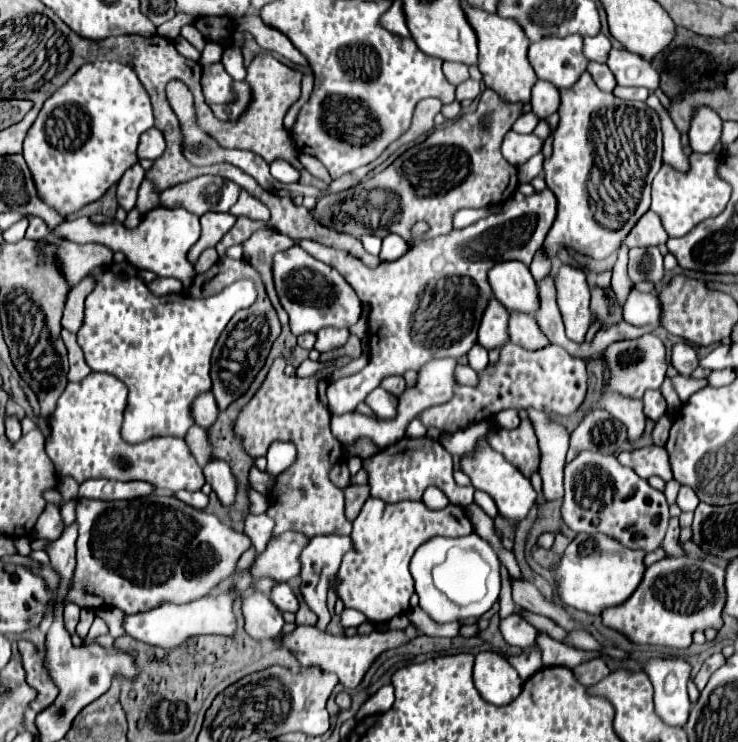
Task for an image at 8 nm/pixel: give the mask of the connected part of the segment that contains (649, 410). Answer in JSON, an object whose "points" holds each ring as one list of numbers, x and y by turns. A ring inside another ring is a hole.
{"points":[[659,390,645,392,645,396,643,396,643,408,645,408,645,416,647,418,651,418,651,420,661,418,667,412,667,404,665,404,663,394]]}

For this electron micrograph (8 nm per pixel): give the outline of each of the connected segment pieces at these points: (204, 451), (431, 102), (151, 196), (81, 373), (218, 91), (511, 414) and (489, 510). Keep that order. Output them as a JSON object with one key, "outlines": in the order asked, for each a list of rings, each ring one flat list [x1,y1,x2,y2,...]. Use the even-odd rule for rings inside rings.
{"outlines":[[[193,426,187,434,185,434,185,440,189,444,189,450,195,454,195,460,201,460,201,466,207,464,213,454,211,454,211,444,207,440,207,432,205,428,201,426]],[[423,98,417,106,415,106,415,114,413,114,413,122,411,128,405,132,407,140,415,140,417,136,429,132,433,128,433,118,435,114,441,112,441,100,437,98]],[[145,180,145,182,141,184,141,188,139,188,137,210,139,210,141,214,145,214,145,212,149,212,149,210,155,208,155,206,159,206,159,192,153,188,151,182]],[[63,330,61,332,61,338,67,346,67,352,69,352,69,372,67,372,67,380,69,382,81,382,89,372,91,368,85,364,85,358,83,358,83,352,75,340,75,334]],[[221,62,203,66,203,76,201,76,201,86,207,104,227,104,235,98,231,92,231,82,233,78,225,72]],[[503,410,503,412,499,412,497,416,495,416,495,422,497,422,497,426,503,426,503,428,517,428,517,424,519,424,519,414,517,414,517,410]],[[477,490,475,492,475,502,485,510,485,514,489,514,491,518,495,518,499,512,497,512,497,506,495,506,495,502,493,502,493,498,489,496,489,494,485,494,485,492,481,492,481,490]]]}

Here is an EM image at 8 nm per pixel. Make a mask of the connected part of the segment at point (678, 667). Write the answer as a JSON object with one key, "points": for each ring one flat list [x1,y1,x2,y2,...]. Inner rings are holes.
{"points":[[653,658,643,668,655,688,657,716,669,726,685,726,691,708,687,696,691,666,681,658]]}

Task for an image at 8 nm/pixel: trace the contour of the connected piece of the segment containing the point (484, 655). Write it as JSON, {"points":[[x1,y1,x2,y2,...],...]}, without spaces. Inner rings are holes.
{"points":[[479,652,473,666,473,682,481,698,493,706,503,706,515,700,523,688,517,670,495,652]]}

